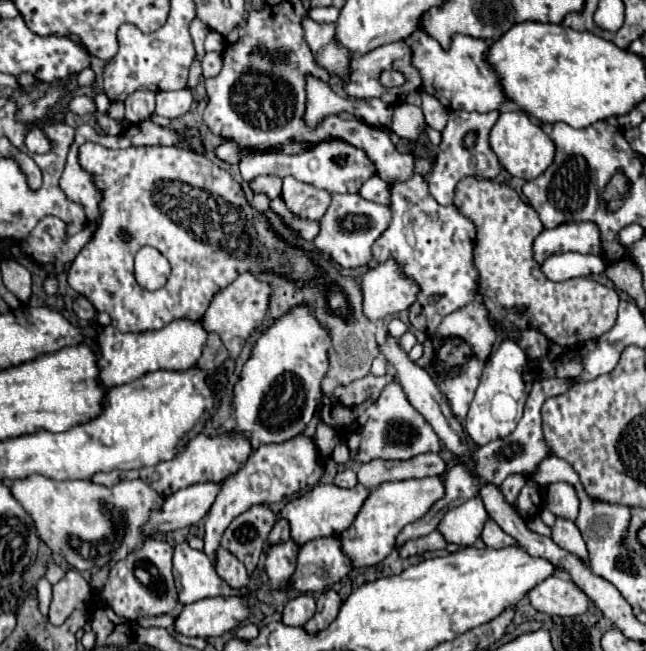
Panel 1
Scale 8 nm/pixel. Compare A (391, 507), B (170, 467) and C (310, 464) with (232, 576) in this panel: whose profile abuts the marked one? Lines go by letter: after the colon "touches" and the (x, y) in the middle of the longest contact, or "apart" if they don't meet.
A: apart
B: apart
C: touches (215, 553)

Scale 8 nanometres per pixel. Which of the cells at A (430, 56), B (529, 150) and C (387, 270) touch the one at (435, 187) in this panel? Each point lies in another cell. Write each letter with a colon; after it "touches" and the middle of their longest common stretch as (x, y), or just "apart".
A: touches (473, 110)
B: touches (489, 143)
C: apart

